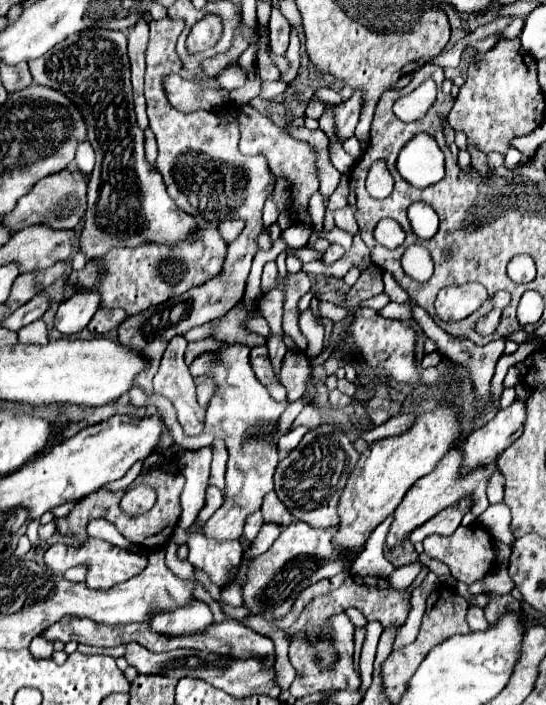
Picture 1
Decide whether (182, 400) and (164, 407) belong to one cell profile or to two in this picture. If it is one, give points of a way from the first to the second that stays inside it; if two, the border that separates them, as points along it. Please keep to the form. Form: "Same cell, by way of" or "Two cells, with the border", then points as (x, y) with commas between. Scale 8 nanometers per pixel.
Two cells, with the border (154, 393), (168, 398), (173, 403), (175, 410), (177, 410), (179, 424), (188, 437), (195, 437), (204, 432), (206, 409)

